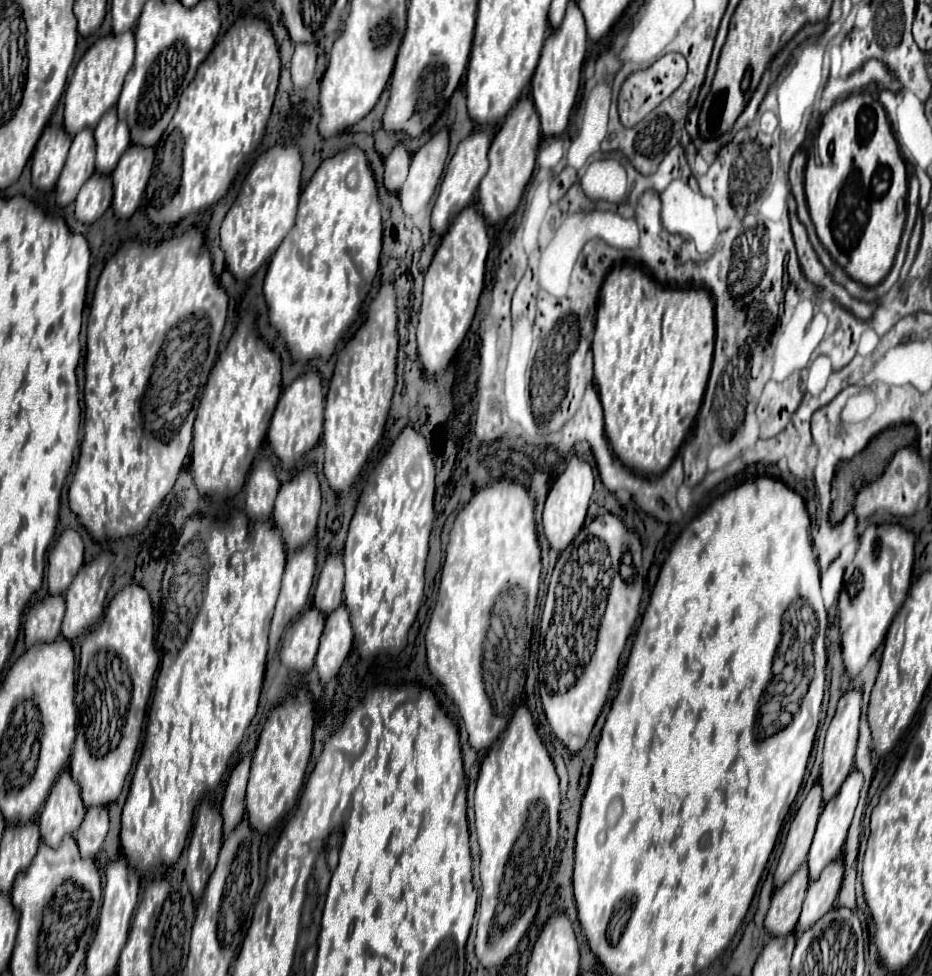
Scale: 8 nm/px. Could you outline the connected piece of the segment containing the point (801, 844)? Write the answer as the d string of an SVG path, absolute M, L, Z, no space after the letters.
M815 783L811 787L811 791L807 793L805 801L801 803L801 807L789 827L779 865L775 869L775 885L777 887L783 885L807 861L807 853L811 847L811 839L815 833L815 825L817 825L821 807L823 807L821 785Z

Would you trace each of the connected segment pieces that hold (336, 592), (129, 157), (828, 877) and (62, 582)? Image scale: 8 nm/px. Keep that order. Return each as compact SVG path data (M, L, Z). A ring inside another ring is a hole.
M329 553L319 573L315 589L315 607L323 613L331 613L343 603L343 555Z
M131 145L119 159L113 179L113 211L119 219L129 219L139 207L155 163L155 147Z
M837 857L821 871L817 881L809 883L807 897L803 901L803 909L801 909L801 917L799 917L801 931L811 927L811 923L815 923L819 917L823 917L833 907L833 901L839 893L841 881L843 881L843 871L845 871L843 861L841 861L841 857Z
M63 529L47 555L47 585L51 595L63 595L83 565L83 543L79 533Z

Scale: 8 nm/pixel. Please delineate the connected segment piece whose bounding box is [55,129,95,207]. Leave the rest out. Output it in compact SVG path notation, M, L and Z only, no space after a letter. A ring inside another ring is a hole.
M81 129L73 141L69 155L65 159L63 171L57 181L57 205L65 207L71 201L75 201L75 195L79 193L79 187L89 179L93 173L95 163L95 143L93 143L93 131Z

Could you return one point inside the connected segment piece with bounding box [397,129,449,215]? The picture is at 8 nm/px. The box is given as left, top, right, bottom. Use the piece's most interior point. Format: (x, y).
(427, 164)

